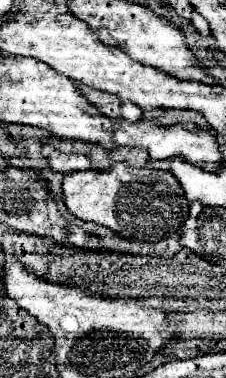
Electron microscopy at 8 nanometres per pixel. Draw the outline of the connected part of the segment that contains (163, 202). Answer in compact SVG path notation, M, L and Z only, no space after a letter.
M114 165L114 169L110 169L108 173L80 171L64 175L62 199L74 217L104 225L112 229L118 237L132 241L156 243L164 237L178 233L180 225L188 217L188 205L172 205L172 203L188 203L184 201L184 193L180 193L180 185L176 185L176 177L172 177L170 173L156 173L154 169L128 169L128 165Z

